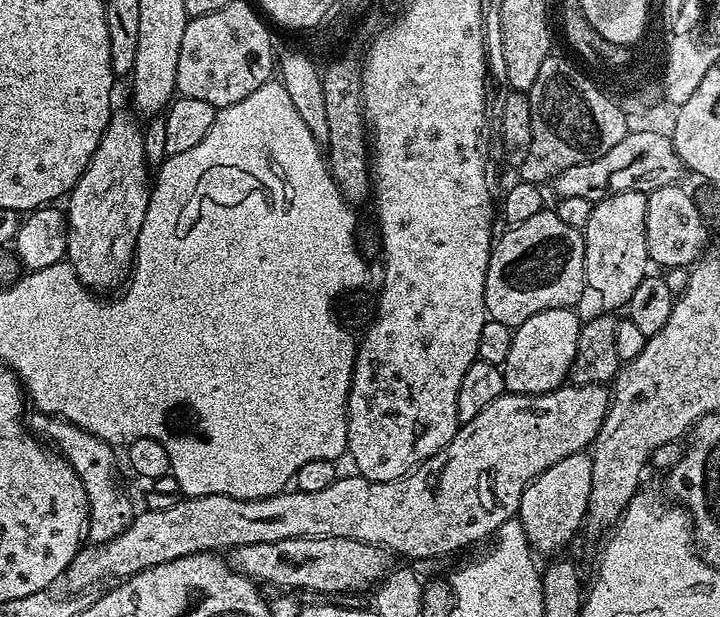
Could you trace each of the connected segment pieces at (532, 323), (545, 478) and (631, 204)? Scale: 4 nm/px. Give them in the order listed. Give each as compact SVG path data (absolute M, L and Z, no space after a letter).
M571 308L542 310L515 328L510 342L510 354L506 354L506 362L502 366L504 387L509 393L537 396L554 391L568 380L582 323L581 317L576 317L576 314Z
M582 451L562 458L562 462L554 462L554 466L542 470L522 490L518 519L533 553L544 558L555 557L563 553L560 551L575 538L576 531L585 527L591 481L592 458L587 451Z
M623 192L607 196L605 200L595 201L590 210L590 222L583 228L584 234L584 283L589 293L600 299L601 309L623 309L628 303L630 294L642 282L644 276L649 275L650 261L646 246L646 202L647 195L643 192Z

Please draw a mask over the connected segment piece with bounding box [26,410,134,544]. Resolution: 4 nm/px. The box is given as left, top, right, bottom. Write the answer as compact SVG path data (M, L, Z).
M31 411L26 418L29 431L33 435L51 442L64 460L70 462L71 468L78 474L86 490L88 502L87 539L92 544L104 544L116 537L132 521L134 507L131 500L118 488L116 476L116 458L113 445L98 438L89 431L82 430L68 420L44 412Z

